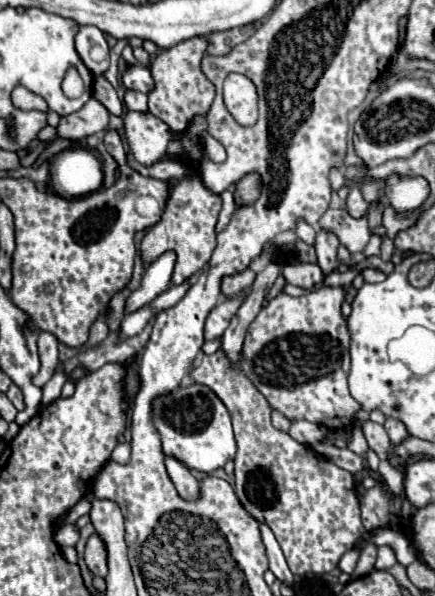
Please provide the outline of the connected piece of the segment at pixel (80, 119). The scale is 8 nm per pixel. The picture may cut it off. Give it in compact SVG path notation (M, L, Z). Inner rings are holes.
M91 96L81 110L61 118L57 132L61 138L81 140L95 132L105 130L107 124L109 124L109 110L95 96Z

